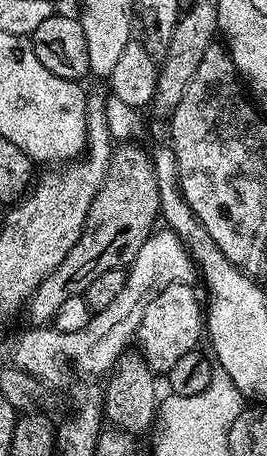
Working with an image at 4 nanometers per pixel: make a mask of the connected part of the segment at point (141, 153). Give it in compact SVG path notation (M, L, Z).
M137 143L118 144L113 150L113 158L107 167L107 175L99 187L99 195L95 195L91 203L91 211L85 220L85 229L79 235L75 247L67 251L67 259L63 259L63 263L59 263L59 267L55 267L55 271L51 271L51 275L47 275L47 279L43 279L43 283L39 283L37 290L29 297L27 314L29 313L30 322L28 324L33 327L48 326L56 318L59 307L63 307L67 299L82 296L85 288L96 277L103 275L103 271L132 265L143 243L147 243L147 239L153 236L160 212L159 187L155 179L155 167L150 150L140 149Z

